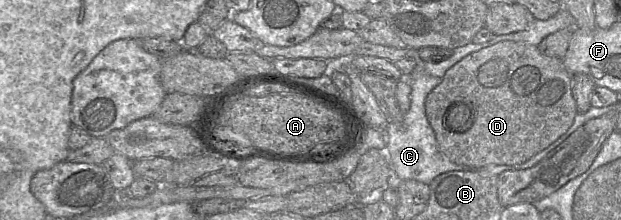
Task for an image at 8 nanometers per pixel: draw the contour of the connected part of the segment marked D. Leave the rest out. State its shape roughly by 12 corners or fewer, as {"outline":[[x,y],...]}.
{"outline":[[538,46],[465,56],[425,99],[440,152],[527,161],[567,133],[572,75]]}

